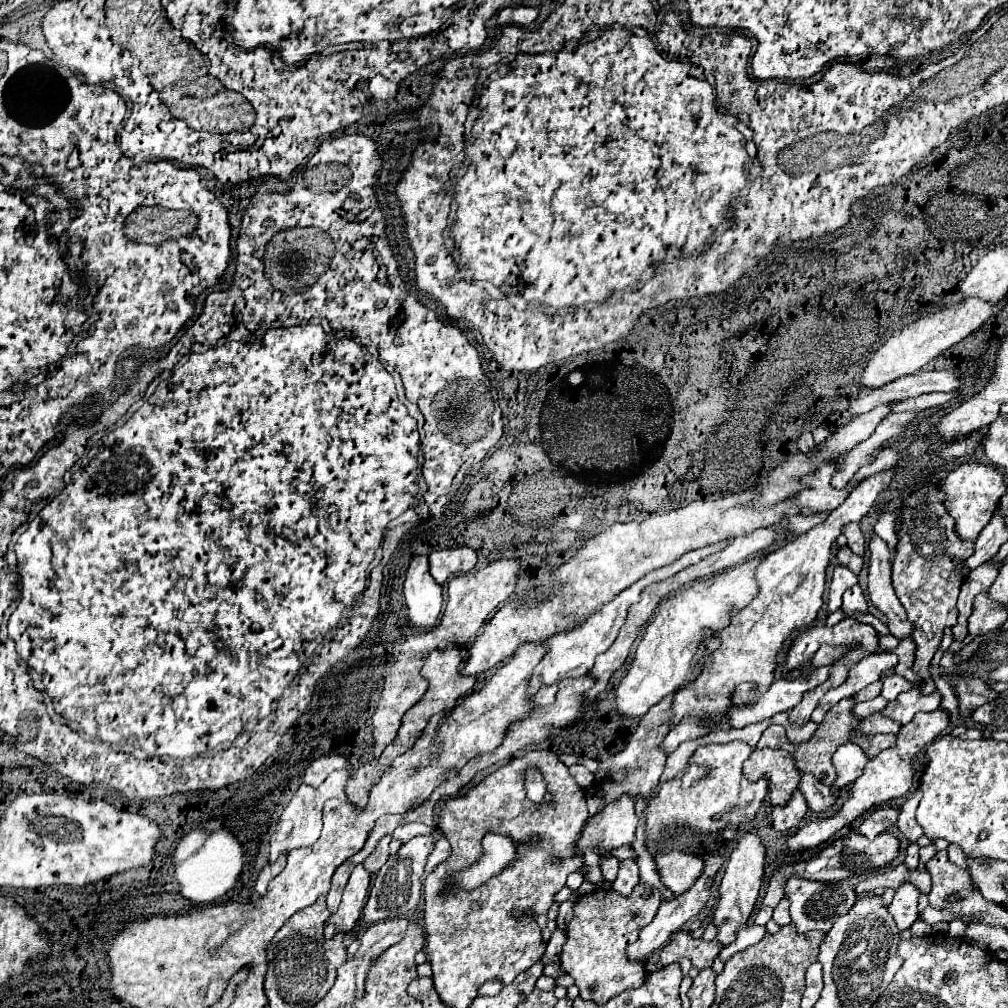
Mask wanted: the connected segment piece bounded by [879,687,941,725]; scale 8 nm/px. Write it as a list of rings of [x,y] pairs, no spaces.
[[[913,687],[911,691],[905,691],[901,693],[897,699],[889,701],[887,707],[883,711],[879,711],[883,717],[891,719],[891,721],[897,721],[901,725],[909,723],[917,713],[929,713],[929,711],[935,711],[941,703],[941,695],[939,691],[931,693],[931,695],[921,695],[917,687]]]

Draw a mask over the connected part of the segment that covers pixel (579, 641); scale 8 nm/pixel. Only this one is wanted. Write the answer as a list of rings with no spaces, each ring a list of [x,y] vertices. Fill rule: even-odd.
[[[727,539],[727,541],[721,541],[721,543],[717,543],[717,545],[709,545],[709,547],[703,547],[703,549],[689,551],[689,553],[685,553],[683,557],[679,557],[675,563],[665,565],[665,567],[661,567],[661,569],[655,569],[655,571],[647,573],[643,579],[635,581],[631,587],[627,587],[625,591],[621,591],[611,603],[603,605],[599,611],[595,611],[585,623],[581,623],[581,625],[575,627],[573,631],[569,631],[569,633],[559,633],[559,635],[555,635],[555,637],[549,637],[549,639],[545,641],[545,657],[537,663],[537,667],[533,669],[533,675],[531,675],[531,679],[529,679],[529,695],[535,695],[535,693],[539,691],[541,685],[551,685],[551,683],[557,683],[557,681],[567,679],[567,677],[581,677],[581,675],[585,675],[585,673],[593,667],[595,657],[597,657],[599,653],[603,653],[603,651],[615,641],[617,631],[619,631],[619,627],[621,627],[623,621],[625,621],[625,615],[627,615],[629,605],[639,601],[639,593],[643,591],[643,587],[647,587],[647,585],[655,583],[655,581],[661,581],[661,579],[667,579],[667,577],[679,573],[681,569],[685,569],[685,567],[697,563],[699,559],[707,557],[709,553],[715,553],[715,551],[723,549],[727,543],[729,543],[729,539]]]

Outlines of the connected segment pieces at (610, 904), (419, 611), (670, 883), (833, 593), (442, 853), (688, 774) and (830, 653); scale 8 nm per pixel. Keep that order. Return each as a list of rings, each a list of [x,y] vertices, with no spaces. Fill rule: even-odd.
[[[639,883],[629,897],[613,889],[597,889],[577,899],[575,917],[567,929],[567,943],[561,953],[561,965],[575,979],[579,995],[599,1005],[607,1003],[617,993],[639,987],[645,979],[643,963],[633,963],[625,955],[625,947],[637,941],[639,931],[649,925],[661,903],[659,891],[647,883]]]
[[[413,557],[405,585],[403,585],[409,621],[417,629],[431,629],[437,625],[441,605],[443,605],[443,589],[435,583],[435,579],[429,573],[427,557]]]
[[[663,851],[659,857],[655,857],[655,863],[663,885],[667,885],[675,895],[689,891],[705,869],[703,857],[679,851]]]
[[[839,565],[835,567],[835,573],[833,573],[833,581],[831,581],[831,587],[829,587],[829,601],[827,601],[827,611],[833,613],[841,607],[841,597],[843,593],[853,587],[857,583],[857,575],[853,571],[849,571],[847,567]]]
[[[441,837],[441,839],[435,843],[435,849],[431,851],[431,855],[429,855],[429,859],[427,859],[423,879],[425,879],[425,877],[435,869],[435,865],[437,865],[437,863],[441,863],[443,859],[447,859],[447,857],[449,857],[449,853],[451,853],[451,847],[449,847],[447,839],[445,839],[445,837]]]
[[[691,763],[691,765],[689,765],[689,769],[685,771],[683,779],[681,779],[681,785],[683,785],[683,787],[693,785],[693,781],[697,781],[697,779],[703,779],[703,777],[705,777],[705,771],[709,771],[709,769],[707,769],[707,767],[701,767],[701,765],[697,765],[697,763]]]
[[[823,645],[823,647],[815,653],[815,657],[813,657],[813,665],[817,665],[817,667],[821,667],[821,665],[829,665],[829,663],[833,663],[835,659],[839,659],[843,653],[845,653],[845,647]]]

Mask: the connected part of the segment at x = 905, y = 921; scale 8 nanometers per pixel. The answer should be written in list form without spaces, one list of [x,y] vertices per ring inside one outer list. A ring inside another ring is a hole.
[[[909,883],[895,891],[895,897],[893,897],[891,905],[887,907],[887,911],[889,911],[889,915],[893,915],[899,931],[909,929],[913,925],[913,921],[919,917],[917,897],[919,897],[919,891]]]

